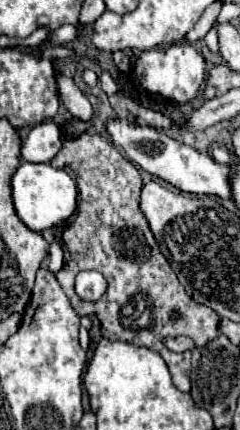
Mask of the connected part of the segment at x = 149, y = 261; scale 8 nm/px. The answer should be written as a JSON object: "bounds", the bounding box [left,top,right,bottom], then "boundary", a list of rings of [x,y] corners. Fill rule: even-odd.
{"bounds":[51,132,219,392],"boundary":[[[83,132],[79,138],[67,140],[51,166],[69,166],[75,172],[79,188],[79,212],[73,224],[63,232],[63,242],[69,250],[69,268],[57,272],[57,280],[71,298],[79,316],[95,314],[101,322],[101,332],[109,340],[127,340],[129,344],[155,350],[171,372],[173,384],[181,392],[189,392],[191,352],[171,352],[165,348],[165,336],[189,336],[195,346],[205,346],[219,336],[219,314],[209,306],[197,304],[177,280],[169,262],[161,254],[149,224],[139,210],[141,176],[139,170],[121,156],[121,152],[105,138]],[[79,270],[97,270],[107,280],[107,292],[97,302],[81,300],[75,294],[75,274]],[[177,314],[177,318],[171,318]],[[125,332],[125,334],[123,334]],[[147,332],[147,334],[135,334]]]}

